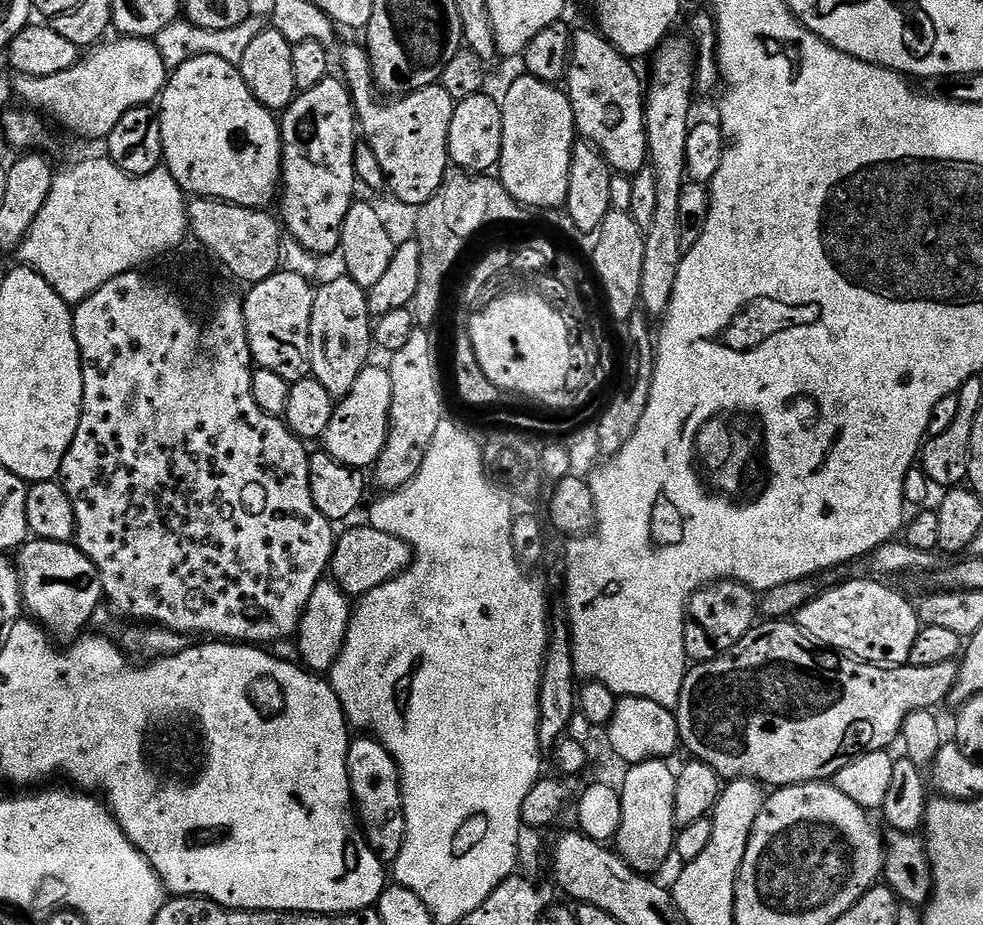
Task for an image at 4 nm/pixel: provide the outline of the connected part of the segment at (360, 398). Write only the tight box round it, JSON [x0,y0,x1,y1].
[322,366,390,470]

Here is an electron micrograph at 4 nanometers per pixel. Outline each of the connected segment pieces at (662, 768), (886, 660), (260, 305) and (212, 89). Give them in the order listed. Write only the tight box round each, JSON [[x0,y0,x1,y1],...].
[[614,760,678,874],[794,578,922,666],[242,270,316,382],[158,56,282,208]]

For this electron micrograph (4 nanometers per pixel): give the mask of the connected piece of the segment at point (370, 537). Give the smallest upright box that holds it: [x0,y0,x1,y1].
[330,526,412,598]

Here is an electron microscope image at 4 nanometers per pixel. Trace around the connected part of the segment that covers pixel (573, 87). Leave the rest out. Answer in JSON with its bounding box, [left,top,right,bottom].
[566,28,648,178]

